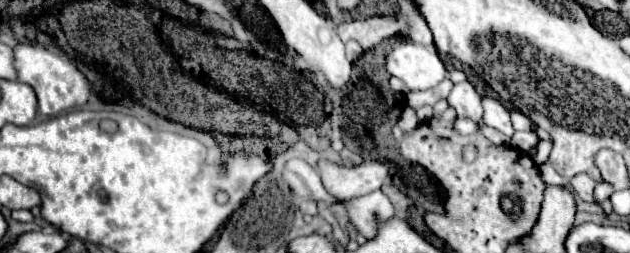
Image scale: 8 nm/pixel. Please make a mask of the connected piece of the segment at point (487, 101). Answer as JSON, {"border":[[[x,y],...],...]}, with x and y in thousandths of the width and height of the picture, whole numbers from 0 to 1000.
{"border":[[[767,383],[767,486],[776,502],[792,510],[795,526],[802,526],[805,542],[811,542],[817,526],[814,494],[811,494],[811,462],[808,462],[808,431],[802,431],[789,391],[783,383]]]}

